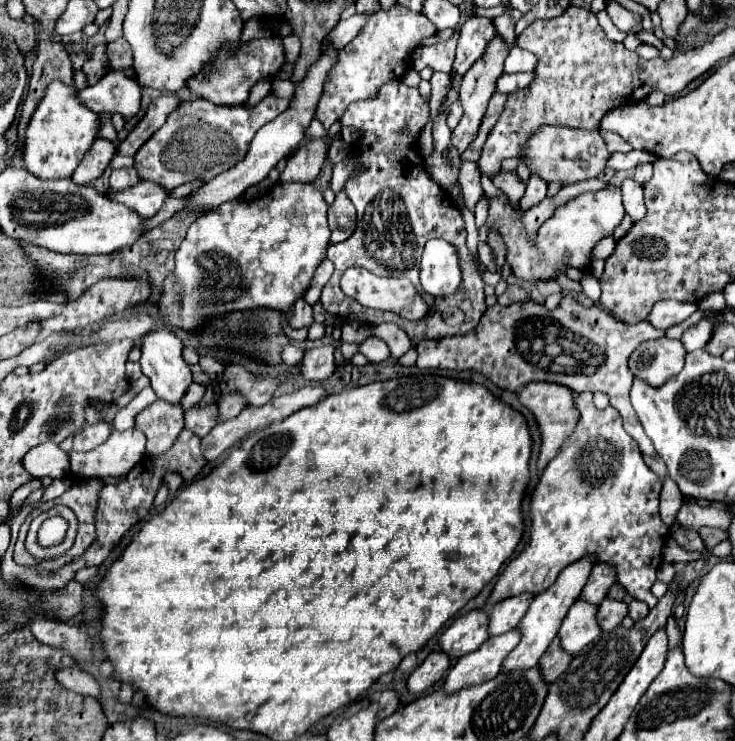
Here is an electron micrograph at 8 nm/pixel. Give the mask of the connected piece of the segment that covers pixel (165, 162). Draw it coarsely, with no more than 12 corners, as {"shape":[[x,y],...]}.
{"shape":[[188,99],[134,155],[142,181],[174,189],[244,159],[290,107]]}

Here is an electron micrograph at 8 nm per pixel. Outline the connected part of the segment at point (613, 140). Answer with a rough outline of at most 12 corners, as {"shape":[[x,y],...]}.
{"shape":[[604,131],[606,147],[610,153],[632,151],[620,135]]}

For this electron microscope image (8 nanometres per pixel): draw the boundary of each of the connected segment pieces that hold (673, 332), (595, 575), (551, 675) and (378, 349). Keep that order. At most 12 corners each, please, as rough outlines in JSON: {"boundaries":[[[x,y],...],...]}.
{"boundaries":[[[698,309],[680,324],[666,330],[666,336],[680,339],[682,333],[701,319],[712,314]],[[594,565],[578,599],[598,605],[612,569]],[[558,639],[538,661],[548,685],[570,665],[572,655],[564,653]],[[378,337],[360,345],[370,363],[390,357],[388,345]]]}

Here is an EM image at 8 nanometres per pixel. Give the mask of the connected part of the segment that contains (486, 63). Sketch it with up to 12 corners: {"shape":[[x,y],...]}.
{"shape":[[496,37],[462,77],[464,117],[452,143],[464,153],[476,139],[508,55]]}

